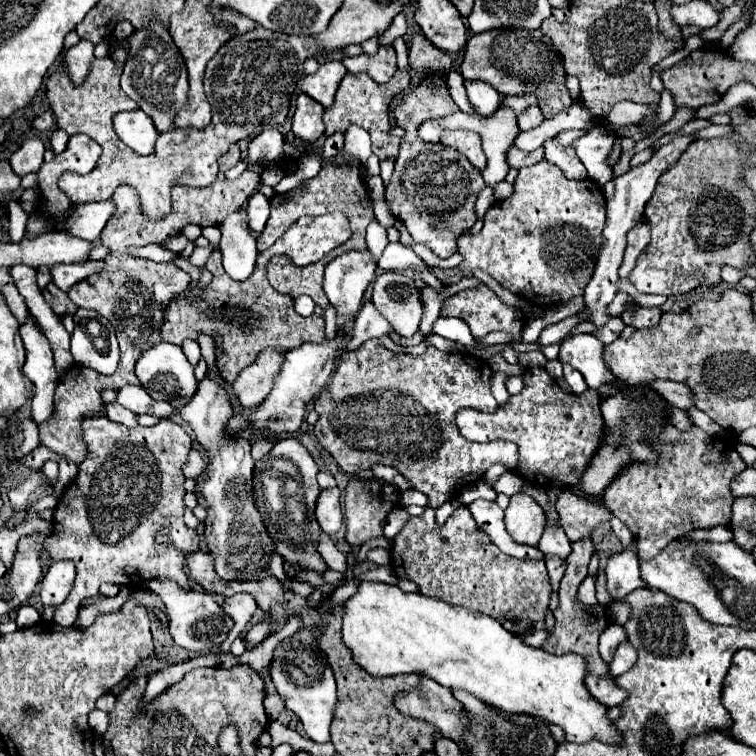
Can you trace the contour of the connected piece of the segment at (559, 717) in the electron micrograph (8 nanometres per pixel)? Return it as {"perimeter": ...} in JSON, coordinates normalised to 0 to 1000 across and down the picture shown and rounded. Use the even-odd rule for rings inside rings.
{"perimeter":[[[480,769],[467,790],[456,798],[454,813],[454,848],[464,856],[470,874],[491,893],[562,893],[591,911],[610,911],[626,922],[671,943],[697,943],[726,951],[747,964],[750,980],[776,983],[779,978],[795,978],[803,983],[821,980],[811,956],[800,948],[803,935],[787,930],[774,911],[774,872],[753,866],[729,866],[718,858],[694,853],[684,840],[673,837],[660,821],[644,813],[628,813],[612,803],[597,803],[583,792],[570,792],[557,784],[533,784],[525,774]]]}

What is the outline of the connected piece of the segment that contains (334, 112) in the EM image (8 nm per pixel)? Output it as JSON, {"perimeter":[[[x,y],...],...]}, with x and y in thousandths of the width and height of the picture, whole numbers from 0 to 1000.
{"perimeter":[[[525,91],[525,97],[517,102],[517,107],[512,110],[496,110],[488,99],[478,97],[478,99],[464,99],[459,97],[456,104],[451,107],[448,118],[446,118],[446,126],[443,126],[443,136],[440,142],[430,144],[427,149],[427,160],[430,160],[430,179],[440,179],[443,173],[451,173],[456,176],[456,171],[462,165],[475,165],[480,168],[483,173],[488,173],[491,179],[491,187],[493,187],[493,202],[501,208],[501,210],[509,210],[515,205],[522,205],[528,200],[528,189],[530,184],[525,181],[517,181],[515,173],[517,173],[517,163],[515,163],[515,136],[520,134],[522,126],[528,126],[538,112],[541,112],[541,94],[530,94]]]}

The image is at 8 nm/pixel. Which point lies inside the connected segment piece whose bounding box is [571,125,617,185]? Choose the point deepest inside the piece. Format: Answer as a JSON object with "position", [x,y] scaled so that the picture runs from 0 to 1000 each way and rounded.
{"position":[784,196]}

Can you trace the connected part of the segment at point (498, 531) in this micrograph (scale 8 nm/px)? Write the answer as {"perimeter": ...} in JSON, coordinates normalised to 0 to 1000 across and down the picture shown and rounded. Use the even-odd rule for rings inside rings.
{"perimeter":[[[631,660],[620,668],[626,687],[631,689],[631,694],[647,705],[649,716],[671,734],[684,737],[684,739],[721,739],[721,734],[710,726],[710,724],[700,724],[700,721],[689,721],[684,716],[676,713],[676,708],[668,700],[665,692],[665,673],[655,665],[655,663],[642,663],[642,660]]]}

